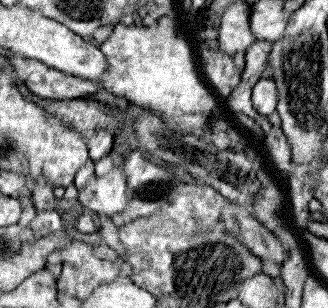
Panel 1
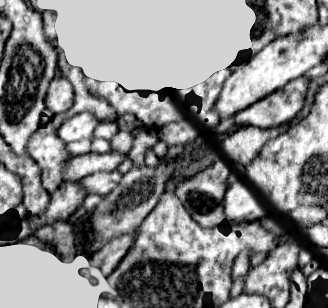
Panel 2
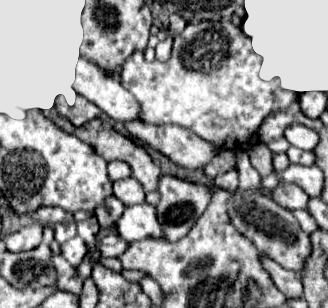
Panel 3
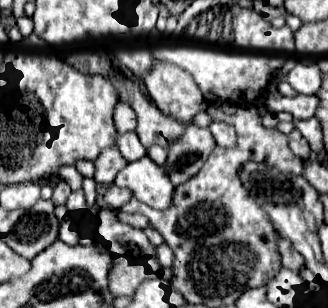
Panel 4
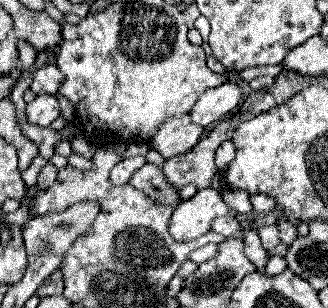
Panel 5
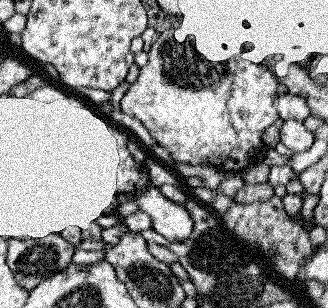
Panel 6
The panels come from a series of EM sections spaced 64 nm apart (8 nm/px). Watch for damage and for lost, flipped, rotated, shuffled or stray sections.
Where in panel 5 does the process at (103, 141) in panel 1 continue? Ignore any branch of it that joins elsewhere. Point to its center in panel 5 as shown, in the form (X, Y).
(224, 155)

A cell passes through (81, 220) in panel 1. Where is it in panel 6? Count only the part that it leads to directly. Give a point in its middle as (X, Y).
(138, 222)

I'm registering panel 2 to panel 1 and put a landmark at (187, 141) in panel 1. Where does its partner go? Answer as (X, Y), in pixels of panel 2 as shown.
(178, 152)

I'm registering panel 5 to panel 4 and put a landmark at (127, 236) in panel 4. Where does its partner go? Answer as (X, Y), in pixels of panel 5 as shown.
(221, 268)

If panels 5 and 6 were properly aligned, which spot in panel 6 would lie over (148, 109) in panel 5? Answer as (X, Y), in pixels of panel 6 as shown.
(190, 131)

